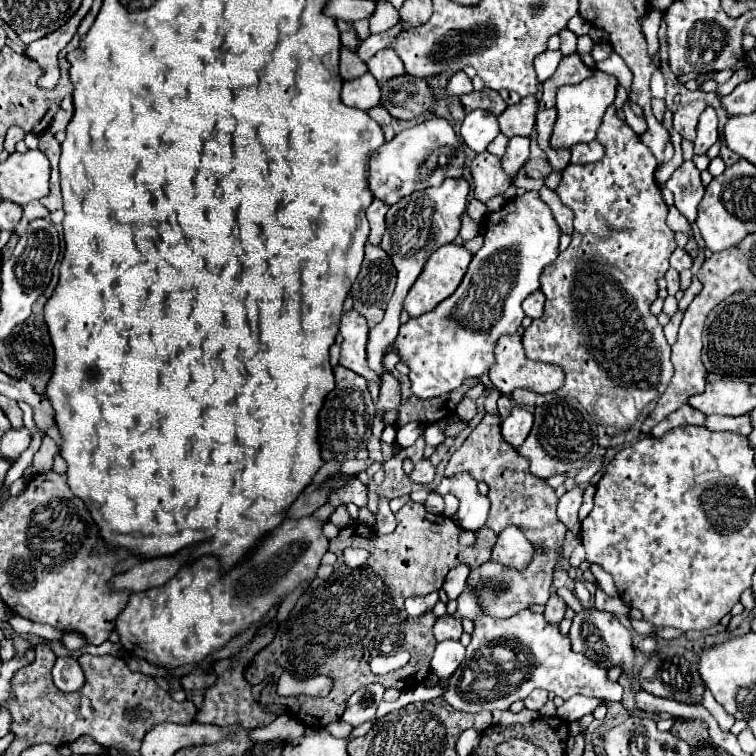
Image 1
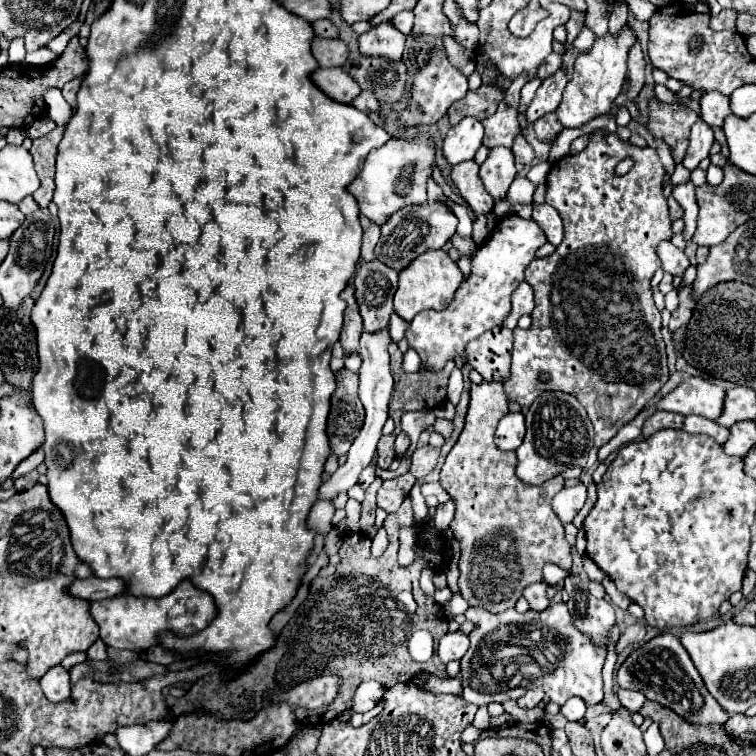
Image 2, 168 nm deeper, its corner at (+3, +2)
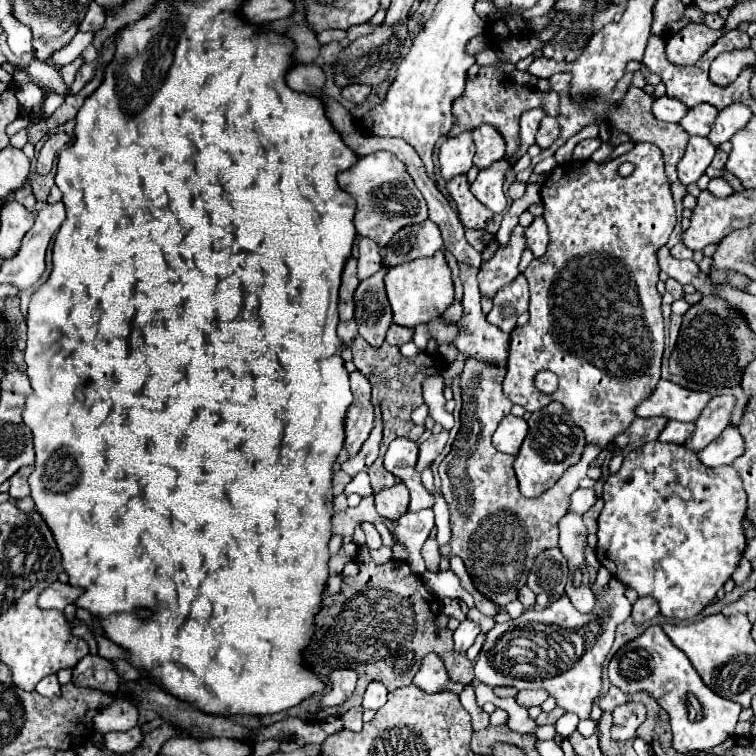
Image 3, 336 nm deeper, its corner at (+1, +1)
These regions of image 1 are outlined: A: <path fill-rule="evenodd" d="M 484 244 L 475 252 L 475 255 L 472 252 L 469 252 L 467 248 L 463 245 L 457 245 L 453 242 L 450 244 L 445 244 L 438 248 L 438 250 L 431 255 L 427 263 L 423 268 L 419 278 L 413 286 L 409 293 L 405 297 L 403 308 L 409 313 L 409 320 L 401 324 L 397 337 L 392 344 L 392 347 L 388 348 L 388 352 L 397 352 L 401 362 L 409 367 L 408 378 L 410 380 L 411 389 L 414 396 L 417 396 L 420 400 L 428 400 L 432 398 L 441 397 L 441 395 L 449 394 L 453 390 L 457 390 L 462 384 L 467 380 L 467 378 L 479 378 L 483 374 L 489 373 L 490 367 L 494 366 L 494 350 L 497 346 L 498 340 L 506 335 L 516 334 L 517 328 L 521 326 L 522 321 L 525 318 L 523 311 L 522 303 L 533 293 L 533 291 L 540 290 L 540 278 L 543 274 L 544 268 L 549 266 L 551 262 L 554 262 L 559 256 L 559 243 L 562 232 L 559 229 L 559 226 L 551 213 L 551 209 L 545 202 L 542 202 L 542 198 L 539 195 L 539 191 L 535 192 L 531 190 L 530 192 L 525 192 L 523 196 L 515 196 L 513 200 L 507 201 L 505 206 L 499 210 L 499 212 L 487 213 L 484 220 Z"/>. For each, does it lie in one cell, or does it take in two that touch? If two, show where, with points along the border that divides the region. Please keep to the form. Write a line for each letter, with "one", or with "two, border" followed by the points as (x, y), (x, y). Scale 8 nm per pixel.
A: two, border (474, 255), (462, 276), (462, 280), (450, 295), (428, 311), (418, 316), (409, 317)

